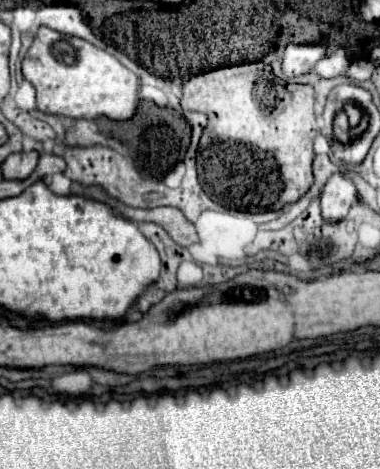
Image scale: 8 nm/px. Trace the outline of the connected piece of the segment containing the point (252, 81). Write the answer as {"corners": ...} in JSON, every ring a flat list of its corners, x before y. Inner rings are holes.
{"corners":[[263,61,231,65,191,77,183,87,181,107,201,111,209,117,209,125,205,127,197,149,197,171,203,191,223,207,249,213,279,211,285,205,299,201,313,185,313,139,317,135,313,105,313,87,295,85,295,95,289,93,285,83,273,77,271,67]]}

